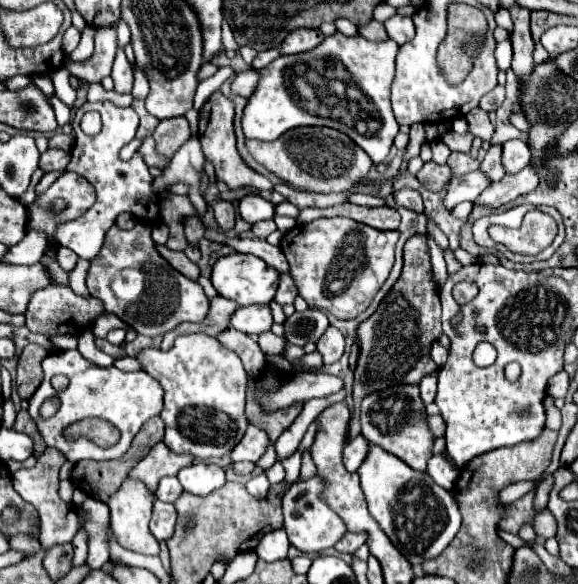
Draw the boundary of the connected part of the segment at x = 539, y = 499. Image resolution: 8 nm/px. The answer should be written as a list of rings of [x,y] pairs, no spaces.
[[[548,475],[548,477],[536,487],[536,493],[534,493],[534,513],[540,513],[540,511],[546,507],[550,487],[552,487],[552,475]]]

